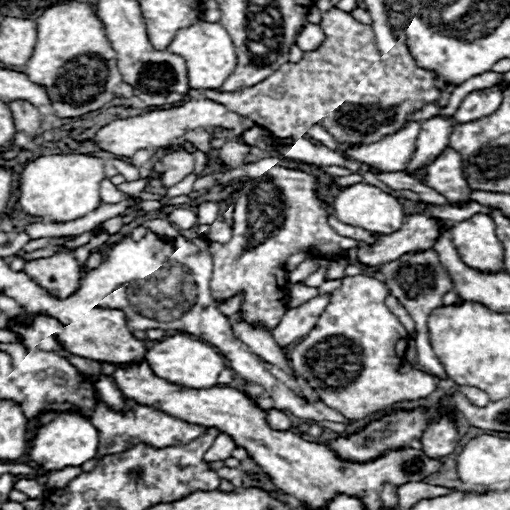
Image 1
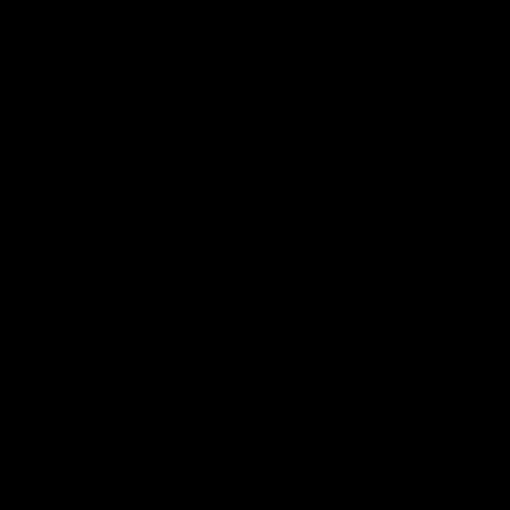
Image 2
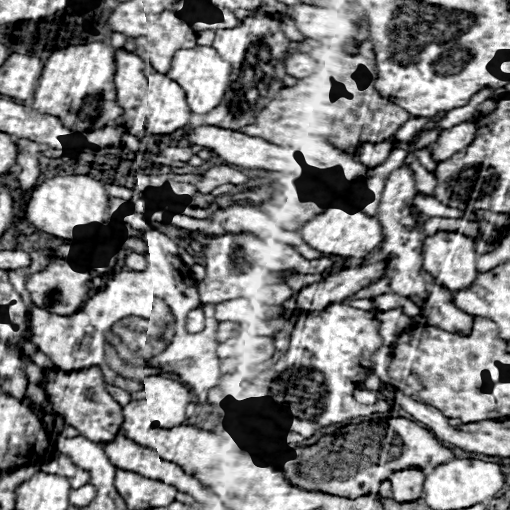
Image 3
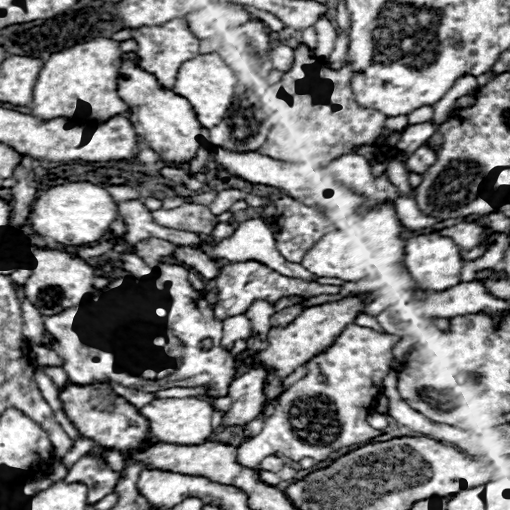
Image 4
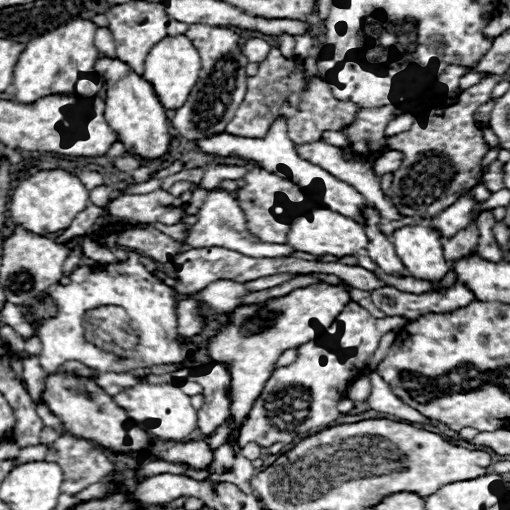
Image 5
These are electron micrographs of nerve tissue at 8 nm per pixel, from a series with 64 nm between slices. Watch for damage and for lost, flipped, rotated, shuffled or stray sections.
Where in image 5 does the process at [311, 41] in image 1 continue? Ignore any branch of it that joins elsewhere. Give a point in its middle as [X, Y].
[257, 50]

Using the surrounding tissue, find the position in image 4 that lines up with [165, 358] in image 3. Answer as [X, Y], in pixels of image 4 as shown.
[179, 380]

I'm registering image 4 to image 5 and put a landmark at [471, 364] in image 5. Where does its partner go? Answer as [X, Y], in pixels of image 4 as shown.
[470, 363]

